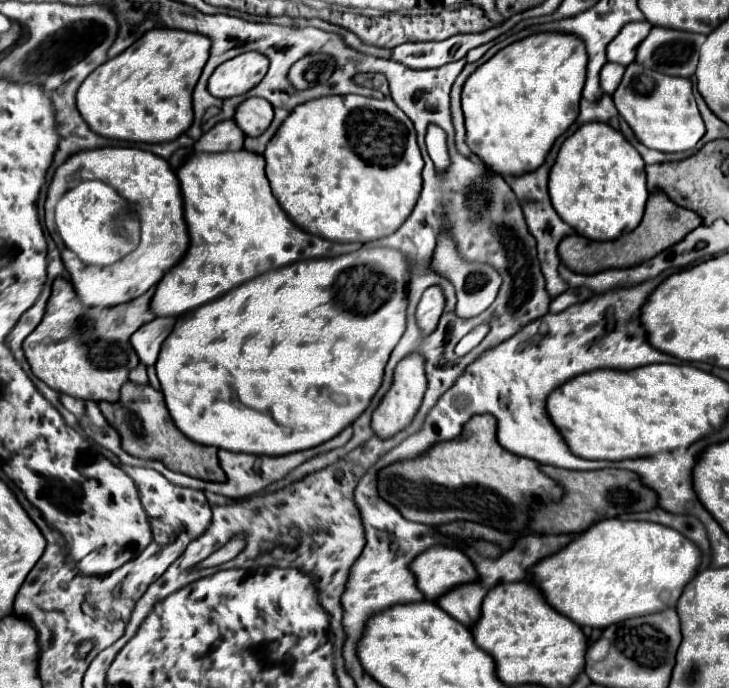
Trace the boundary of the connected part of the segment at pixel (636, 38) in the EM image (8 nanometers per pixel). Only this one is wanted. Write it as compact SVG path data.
M647 20L625 24L621 28L621 32L613 38L613 42L607 46L607 60L617 62L621 66L631 64L635 60L637 44L641 44L641 40L645 40L649 30L651 30L651 24Z

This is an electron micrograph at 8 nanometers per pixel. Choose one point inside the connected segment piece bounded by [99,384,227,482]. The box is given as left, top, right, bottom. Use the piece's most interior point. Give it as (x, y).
(147, 431)

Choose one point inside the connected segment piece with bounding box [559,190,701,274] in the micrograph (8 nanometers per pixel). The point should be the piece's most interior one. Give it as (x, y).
(664, 224)

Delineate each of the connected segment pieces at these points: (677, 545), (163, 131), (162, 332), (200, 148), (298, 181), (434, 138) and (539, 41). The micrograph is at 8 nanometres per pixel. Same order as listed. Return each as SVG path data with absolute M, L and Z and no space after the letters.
M607 518L591 524L569 548L545 556L529 580L547 604L577 626L607 628L615 622L673 608L685 582L697 574L699 548L683 534L655 522Z
M161 28L149 30L137 44L131 44L119 56L107 60L99 68L95 68L77 90L77 108L89 128L105 138L127 140L127 142L169 142L179 138L193 122L193 106L191 92L201 76L201 70L209 58L211 40L203 34Z
M173 316L171 318L155 318L149 324L141 326L131 336L131 344L133 344L139 360L145 366L155 364L155 360L159 356L159 350L161 350L161 344L169 336L169 332L173 330L173 324L175 324Z
M223 120L215 124L209 132L205 132L197 142L197 152L225 152L225 150L241 150L245 134L237 128L235 120Z
M347 94L347 96L323 96L323 98L309 100L301 106L297 106L297 108L293 108L293 112L285 118L285 122L279 126L275 136L269 140L263 156L265 156L265 162L267 162L267 178L271 182L273 196L277 198L281 208L287 212L287 216L301 230L305 230L309 234L315 234L315 236L321 236L321 238L331 240L331 242L363 242L363 244L367 244L371 240L379 240L383 236L389 236L391 232L395 232L405 222L405 218L413 210L413 206L419 198L419 192L421 192L423 158L421 158L421 152L419 152L419 146L417 146L417 134L415 134L413 122L389 98L377 100L377 98L369 98L369 96Z
M429 126L427 136L425 136L425 144L427 144L427 152L435 164L435 170L441 174L445 172L445 168L449 168L451 158L449 158L449 150L447 150L447 136L441 128L437 126Z
M539 32L539 34L531 34L523 40L517 40L509 46L505 46L503 50L499 50L491 60L487 60L483 66L479 66L473 76L469 76L469 80L465 82L463 94L461 94L461 106L463 106L463 114L465 114L465 128L467 128L467 144L469 148L483 158L489 168L497 174L511 174L511 176L519 176L521 172L529 172L533 168L539 168L547 156L547 152L551 150L553 142L575 122L577 114L579 114L579 100L581 100L581 92L585 86L585 74L587 74L587 50L581 38L573 36L573 34L565 34L565 32Z

